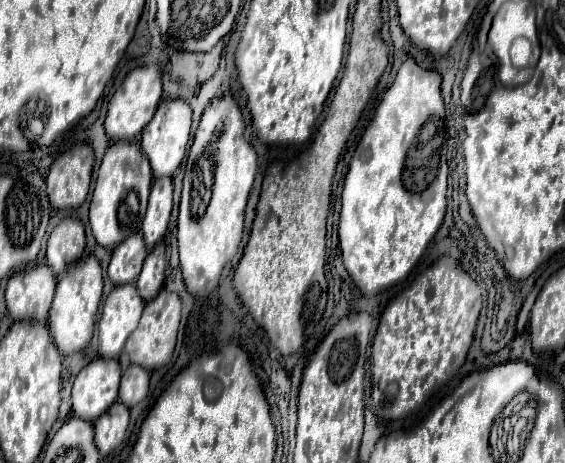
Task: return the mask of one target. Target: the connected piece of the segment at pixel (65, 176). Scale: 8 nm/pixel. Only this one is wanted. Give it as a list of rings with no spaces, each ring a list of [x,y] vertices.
[[[77,143],[59,155],[47,175],[47,195],[57,209],[79,207],[91,183],[93,149],[87,143]]]

